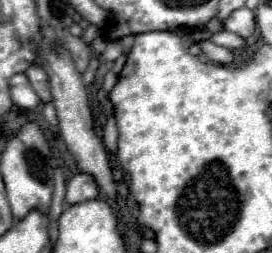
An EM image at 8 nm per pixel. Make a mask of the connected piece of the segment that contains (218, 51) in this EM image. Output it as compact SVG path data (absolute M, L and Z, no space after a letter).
M211 40L201 42L199 48L201 48L201 52L207 56L207 60L211 60L211 62L219 62L219 64L229 64L229 62L233 62L231 50L223 48L223 46L217 46L217 44L213 44Z

